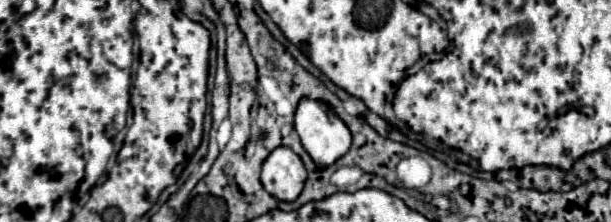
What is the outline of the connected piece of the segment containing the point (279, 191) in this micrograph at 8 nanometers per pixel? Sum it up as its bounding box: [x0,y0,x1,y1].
[261,147,307,201]

